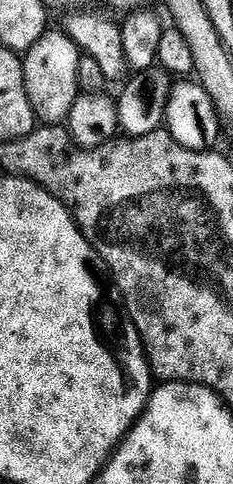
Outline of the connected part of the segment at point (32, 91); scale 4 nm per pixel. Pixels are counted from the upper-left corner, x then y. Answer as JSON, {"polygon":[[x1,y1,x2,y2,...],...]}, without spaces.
{"polygon":[[60,28,45,30,38,44,34,44,34,48,23,55,26,92,41,123,49,126,67,123,76,99,82,94,78,80,80,57,80,50,74,40,70,40,70,36]]}

